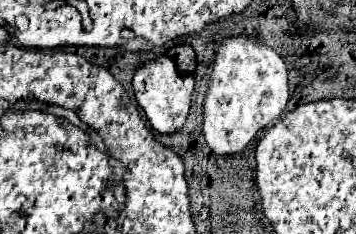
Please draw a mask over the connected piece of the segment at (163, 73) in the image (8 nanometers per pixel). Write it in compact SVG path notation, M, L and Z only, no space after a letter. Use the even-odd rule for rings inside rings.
M157 55L155 59L145 61L135 69L133 91L135 91L137 103L145 111L151 127L157 129L159 133L171 133L171 131L177 131L187 119L191 91L193 91L193 75L179 73L173 59L169 59L165 55Z

